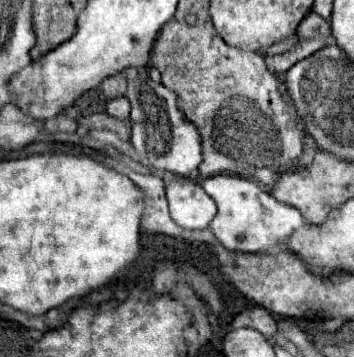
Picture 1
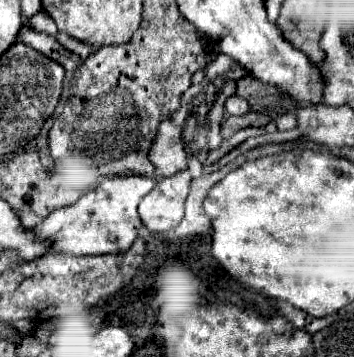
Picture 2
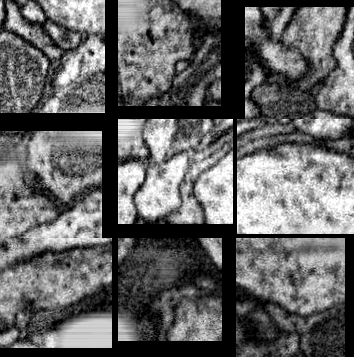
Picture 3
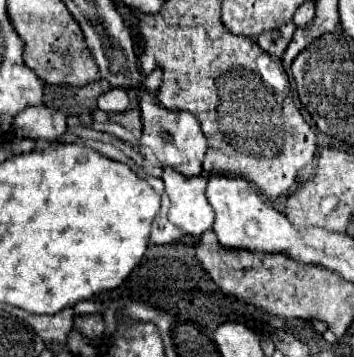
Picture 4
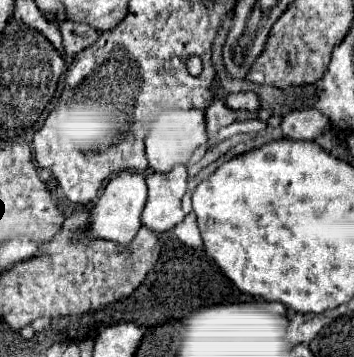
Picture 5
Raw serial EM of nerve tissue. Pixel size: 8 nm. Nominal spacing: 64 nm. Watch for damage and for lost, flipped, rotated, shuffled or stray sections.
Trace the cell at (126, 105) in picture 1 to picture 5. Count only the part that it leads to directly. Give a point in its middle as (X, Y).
(248, 101)

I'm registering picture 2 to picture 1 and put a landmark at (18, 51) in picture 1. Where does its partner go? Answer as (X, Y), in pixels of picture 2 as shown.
(335, 51)

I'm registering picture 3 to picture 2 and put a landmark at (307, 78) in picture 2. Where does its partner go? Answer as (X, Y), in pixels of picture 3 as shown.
(316, 84)

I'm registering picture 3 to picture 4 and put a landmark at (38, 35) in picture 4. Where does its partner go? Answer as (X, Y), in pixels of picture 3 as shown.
(324, 41)

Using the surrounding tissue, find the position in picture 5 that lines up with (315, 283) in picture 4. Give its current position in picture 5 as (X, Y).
(38, 283)

